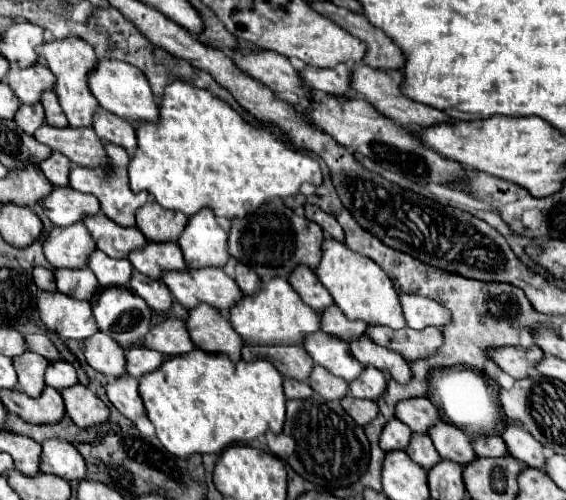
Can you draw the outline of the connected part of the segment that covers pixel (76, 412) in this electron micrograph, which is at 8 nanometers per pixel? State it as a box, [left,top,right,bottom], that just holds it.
[61,385,107,427]

